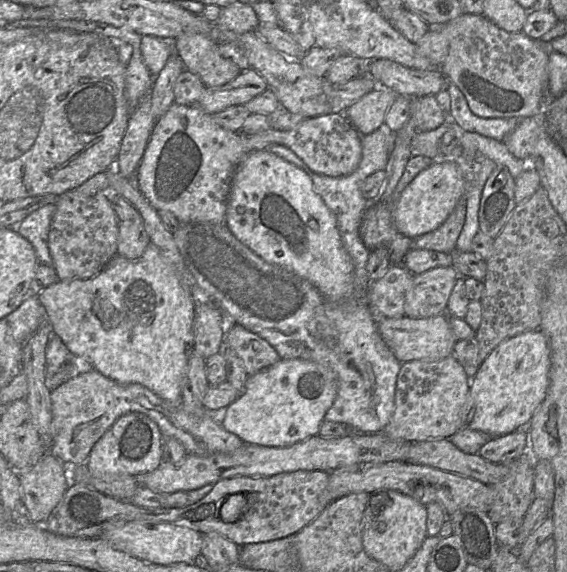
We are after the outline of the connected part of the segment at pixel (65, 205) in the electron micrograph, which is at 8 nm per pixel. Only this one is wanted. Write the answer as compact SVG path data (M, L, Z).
M68 190L58 196L48 235L48 246L58 281L85 280L101 272L117 254L119 220L107 191L82 195Z

